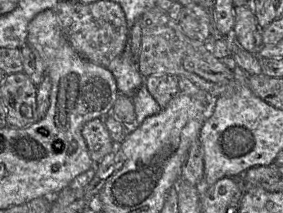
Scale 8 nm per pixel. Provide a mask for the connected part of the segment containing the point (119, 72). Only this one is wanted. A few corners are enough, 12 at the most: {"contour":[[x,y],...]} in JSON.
{"contour":[[130,32],[123,53],[106,68],[119,94],[131,96],[145,83],[131,52]]}

